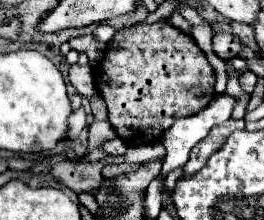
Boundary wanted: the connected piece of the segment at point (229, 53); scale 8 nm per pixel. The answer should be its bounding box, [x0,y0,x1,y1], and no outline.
[214,32,244,60]

